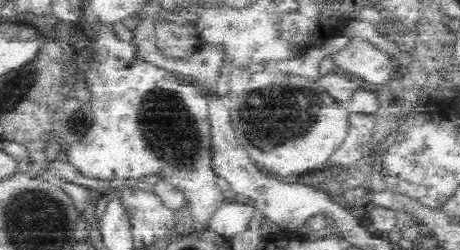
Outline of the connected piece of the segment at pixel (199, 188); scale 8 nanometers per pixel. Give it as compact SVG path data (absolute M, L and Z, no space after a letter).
M113 26L101 27L93 40L93 61L86 73L86 87L92 93L93 125L87 135L71 147L65 148L65 158L79 174L89 180L124 179L129 184L138 180L163 178L182 192L192 208L191 224L195 232L208 229L210 217L226 200L215 184L217 175L211 170L210 107L203 92L185 84L185 79L164 69L141 62L134 56L134 48L115 35Z

